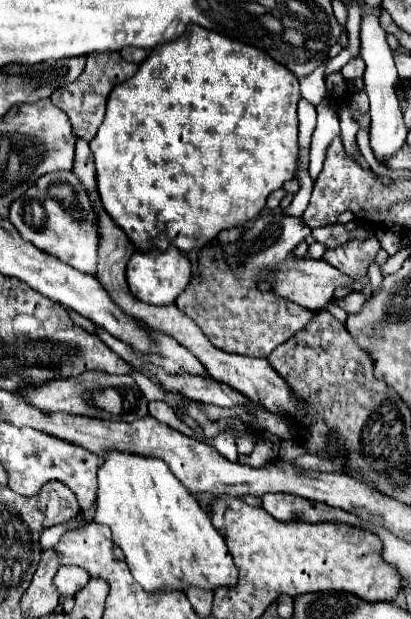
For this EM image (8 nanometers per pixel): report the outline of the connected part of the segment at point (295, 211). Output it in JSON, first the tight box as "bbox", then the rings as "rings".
{"bbox":[283,191,307,217],"rings":[[[299,191],[295,195],[295,199],[291,201],[291,205],[287,209],[283,209],[283,213],[285,215],[297,215],[297,217],[301,217],[305,209],[307,209],[307,197],[305,197],[305,191]]]}

